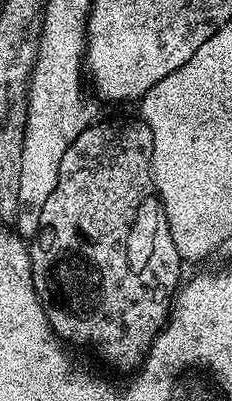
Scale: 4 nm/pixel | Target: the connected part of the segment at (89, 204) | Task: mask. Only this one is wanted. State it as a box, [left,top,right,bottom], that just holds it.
[30,119,182,374]

